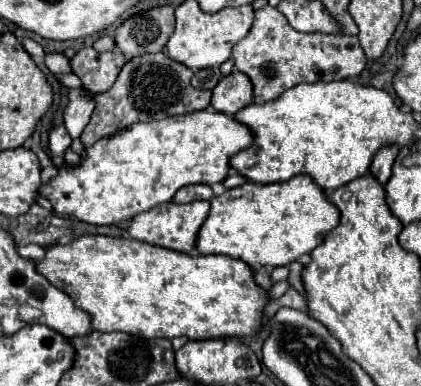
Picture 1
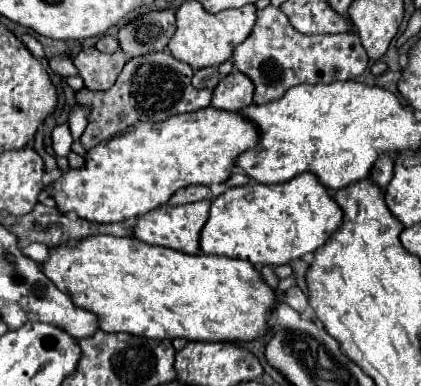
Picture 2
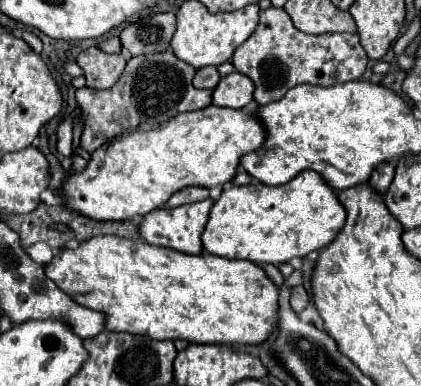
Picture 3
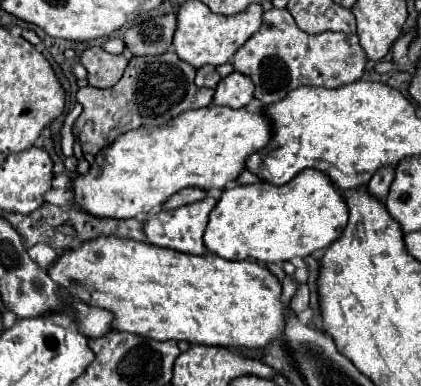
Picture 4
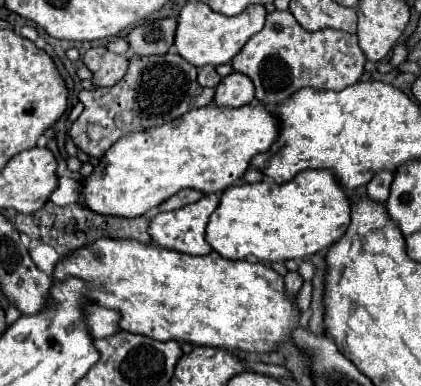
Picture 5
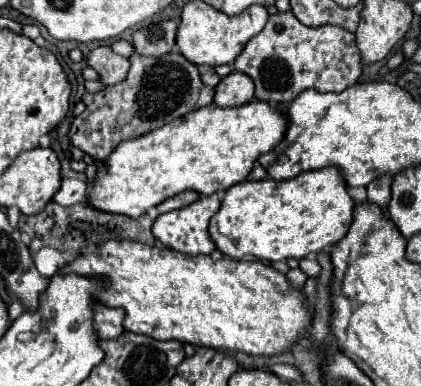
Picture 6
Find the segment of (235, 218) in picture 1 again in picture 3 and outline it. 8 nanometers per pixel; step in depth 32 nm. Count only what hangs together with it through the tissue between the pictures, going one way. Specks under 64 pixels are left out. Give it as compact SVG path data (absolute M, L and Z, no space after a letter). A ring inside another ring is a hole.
M304 170L288 184L268 186L268 184L248 184L248 186L232 186L226 188L220 198L214 202L210 210L210 220L202 232L202 248L208 254L224 256L224 258L242 258L254 264L284 264L292 258L304 258L308 252L324 248L330 240L334 240L336 232L344 226L344 208L336 200L336 194L318 172Z

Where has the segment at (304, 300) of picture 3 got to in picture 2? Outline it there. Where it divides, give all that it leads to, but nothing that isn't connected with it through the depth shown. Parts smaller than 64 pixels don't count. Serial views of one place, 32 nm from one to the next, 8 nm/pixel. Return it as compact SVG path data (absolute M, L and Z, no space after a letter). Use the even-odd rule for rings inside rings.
M292 286L292 288L286 292L284 302L286 302L288 306L292 306L294 310L298 310L298 312L304 312L306 306L308 306L308 298L306 298L304 292L302 292L300 288L296 288L296 286Z

